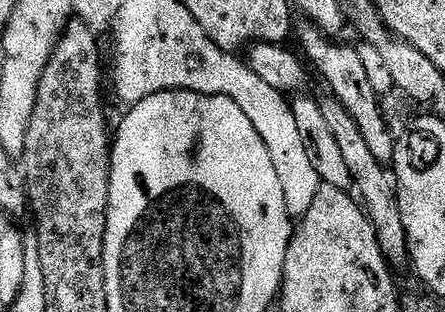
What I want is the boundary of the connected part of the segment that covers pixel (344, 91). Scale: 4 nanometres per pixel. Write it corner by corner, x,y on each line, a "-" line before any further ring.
309,27
302,29
301,32
299,29
298,32
302,46
302,48
300,47
301,53
311,65
317,65
317,70
331,89
329,90
331,95
338,99
339,103
346,108
346,112
349,112
350,116
353,117
374,158
385,166
389,165
396,150
396,136
393,136
386,122
380,106
380,95
374,92
371,87
371,81
367,78
367,71
363,67
362,58
358,56
356,47
336,44
334,42
337,41
324,33
320,27

